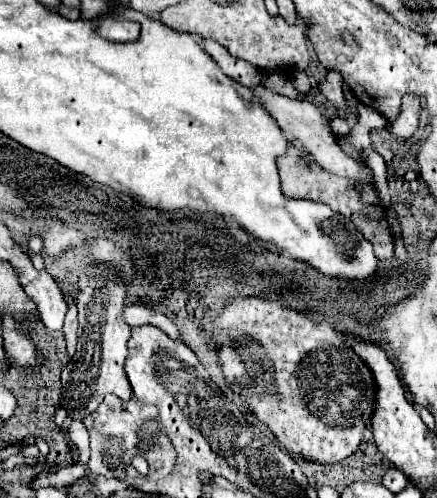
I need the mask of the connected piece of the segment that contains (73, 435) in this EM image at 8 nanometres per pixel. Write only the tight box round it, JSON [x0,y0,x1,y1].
[68,420,90,456]

